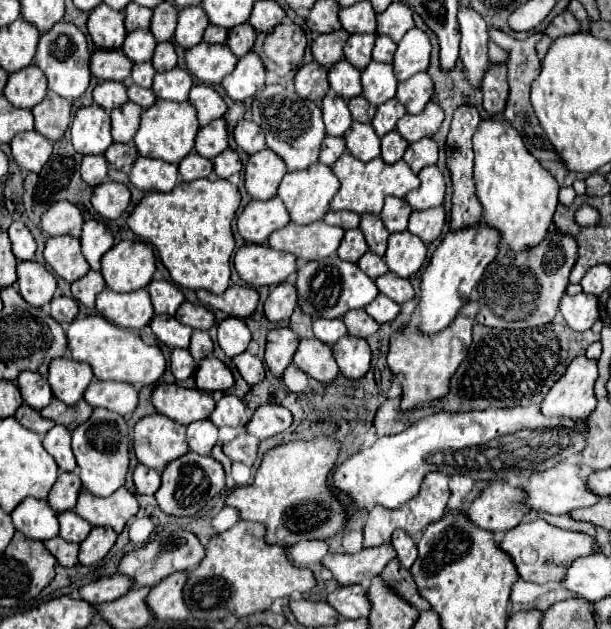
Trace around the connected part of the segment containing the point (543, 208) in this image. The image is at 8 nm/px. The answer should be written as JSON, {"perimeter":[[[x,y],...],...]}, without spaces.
{"perimeter":[[[484,118],[480,120],[476,132],[474,132],[474,180],[476,180],[476,192],[484,206],[484,222],[500,230],[500,246],[506,246],[514,252],[524,250],[528,246],[536,246],[544,232],[552,226],[552,214],[558,204],[558,182],[556,178],[542,168],[542,164],[524,148],[522,136],[518,130],[504,118]]]}

